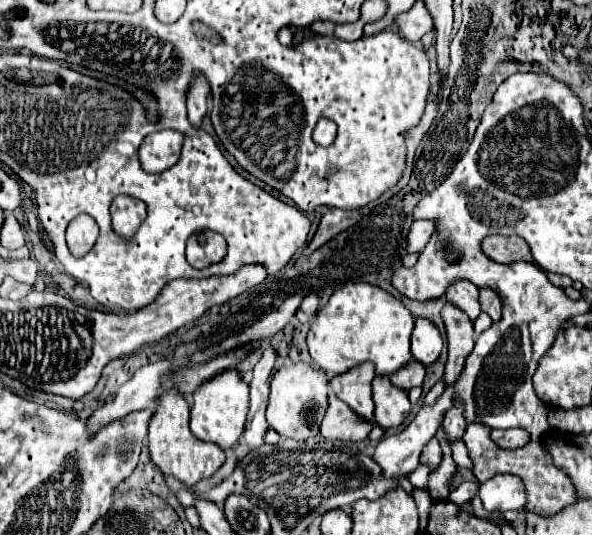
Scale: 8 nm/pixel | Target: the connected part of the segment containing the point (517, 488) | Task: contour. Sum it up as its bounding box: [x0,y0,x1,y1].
[479,473,527,511]

